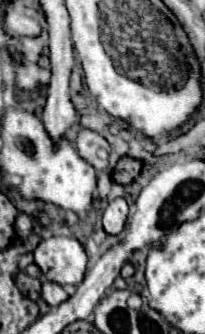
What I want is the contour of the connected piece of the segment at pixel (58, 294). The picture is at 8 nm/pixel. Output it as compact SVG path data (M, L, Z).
M49 280L43 282L43 292L41 292L41 296L43 296L43 300L45 300L49 306L59 306L61 302L65 302L65 300L69 298L69 294L67 294L59 284L49 282Z

